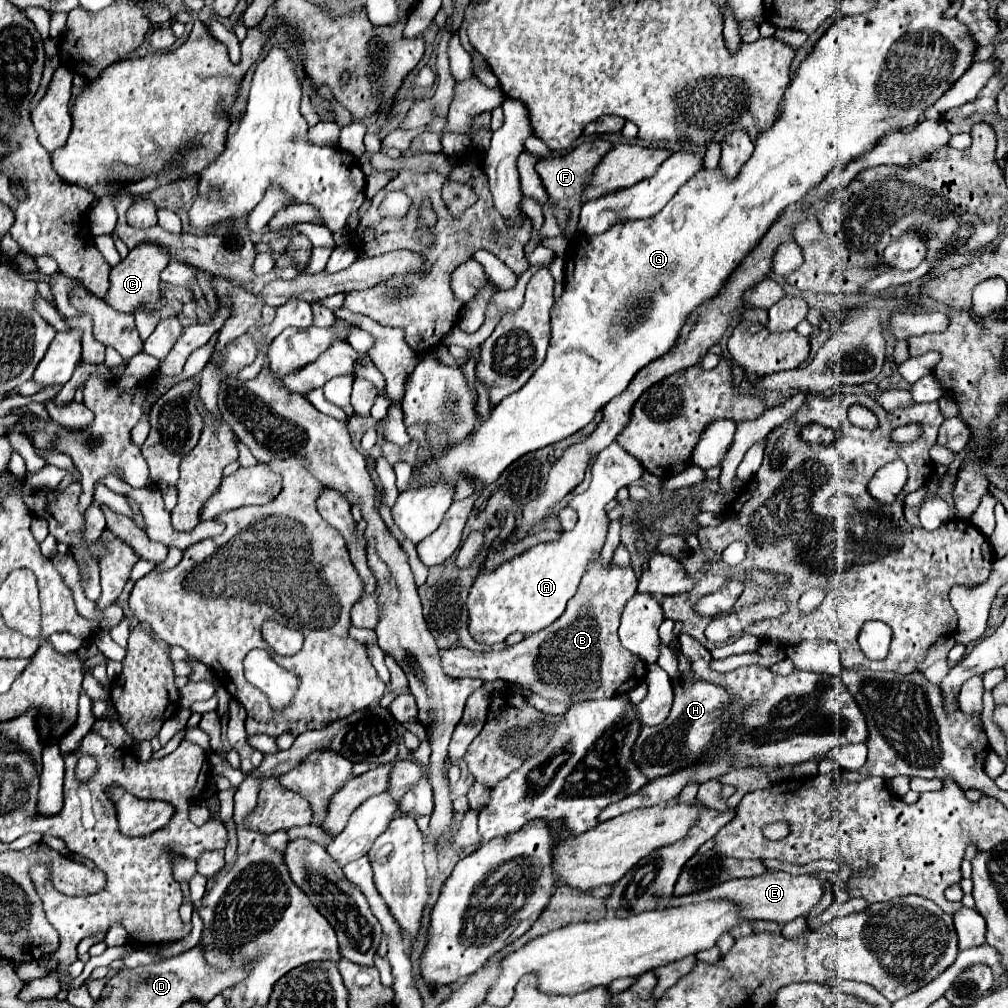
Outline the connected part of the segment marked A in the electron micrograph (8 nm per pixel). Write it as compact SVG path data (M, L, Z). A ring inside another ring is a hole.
M617 441L597 453L591 463L593 477L589 489L569 501L569 507L575 509L579 515L577 527L573 531L565 531L559 541L539 543L529 551L501 563L495 571L477 575L467 599L469 633L473 635L473 639L493 645L505 641L515 631L529 635L555 623L563 615L567 601L577 593L583 575L597 559L597 553L605 543L605 537L609 533L605 505L615 499L621 487L627 487L629 483L641 479L643 471L645 469L641 467L641 463L625 453L625 449L621 449Z

